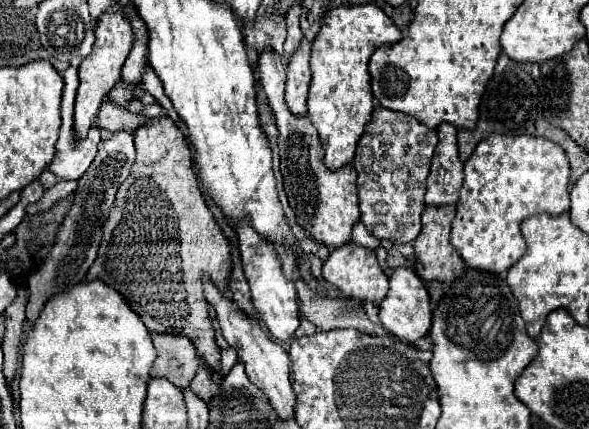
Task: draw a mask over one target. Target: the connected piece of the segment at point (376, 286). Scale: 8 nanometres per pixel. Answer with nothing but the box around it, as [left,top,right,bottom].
[322,243,388,305]

